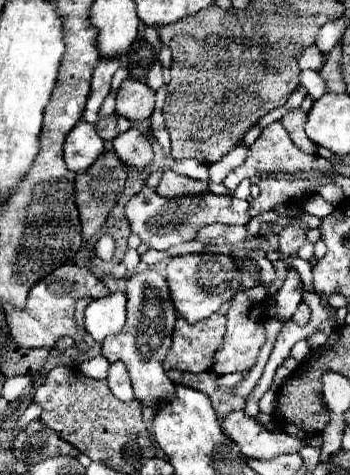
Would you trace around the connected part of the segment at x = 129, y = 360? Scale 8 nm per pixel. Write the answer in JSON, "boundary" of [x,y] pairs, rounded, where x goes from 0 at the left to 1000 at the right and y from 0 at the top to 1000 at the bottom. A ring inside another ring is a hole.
{"boundary":[[[406,568],[394,577],[377,577],[366,585],[366,674],[343,703],[309,707],[291,720],[291,749],[309,762],[360,762],[366,783],[377,792],[383,829],[389,842],[417,846],[429,859],[446,855],[446,846],[463,846],[469,838],[497,829],[497,804],[474,792],[463,775],[463,758],[474,754],[486,728],[491,728],[491,699],[503,678],[503,648],[486,627],[486,606],[474,585],[440,568]]]}

